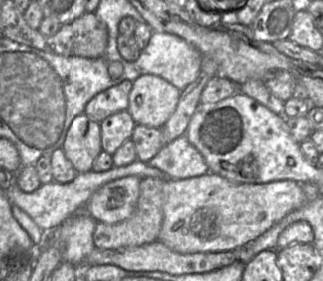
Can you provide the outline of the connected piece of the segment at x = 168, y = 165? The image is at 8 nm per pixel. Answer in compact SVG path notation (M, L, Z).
M186 135L165 144L147 163L163 171L169 179L188 179L210 172L202 154L189 142Z

